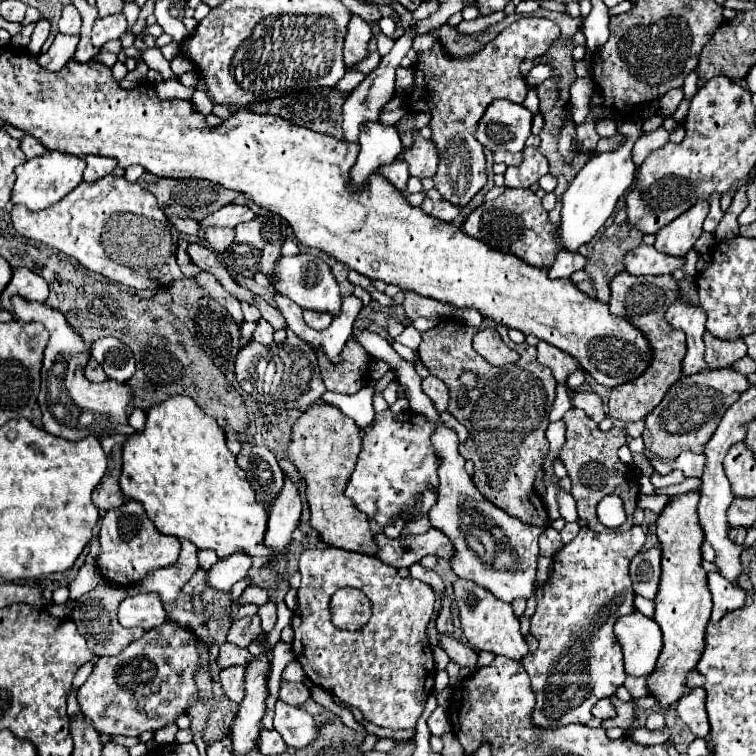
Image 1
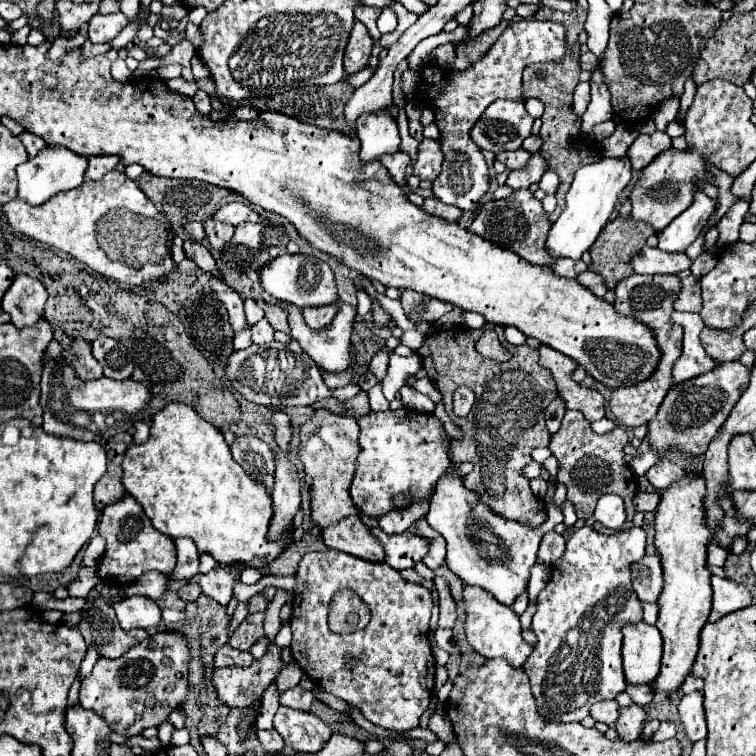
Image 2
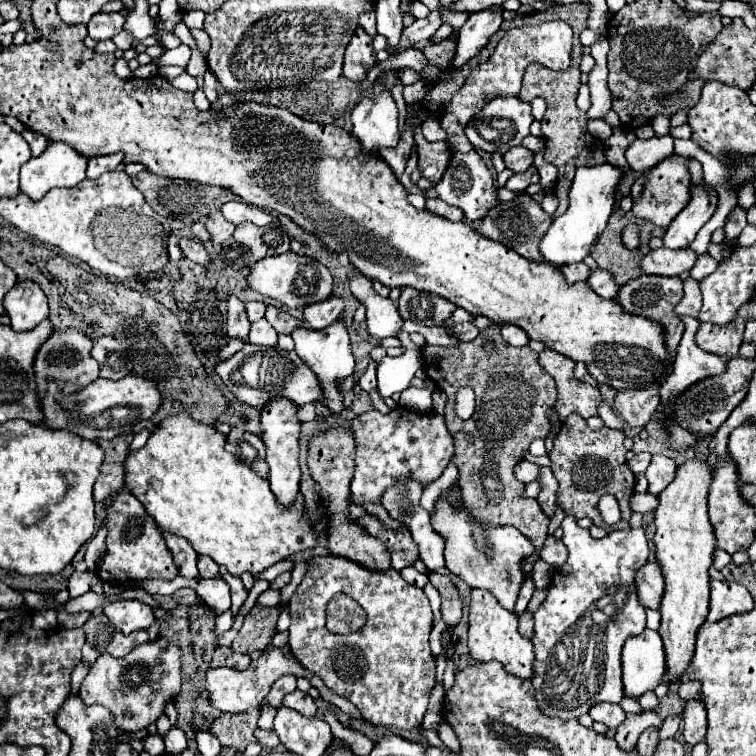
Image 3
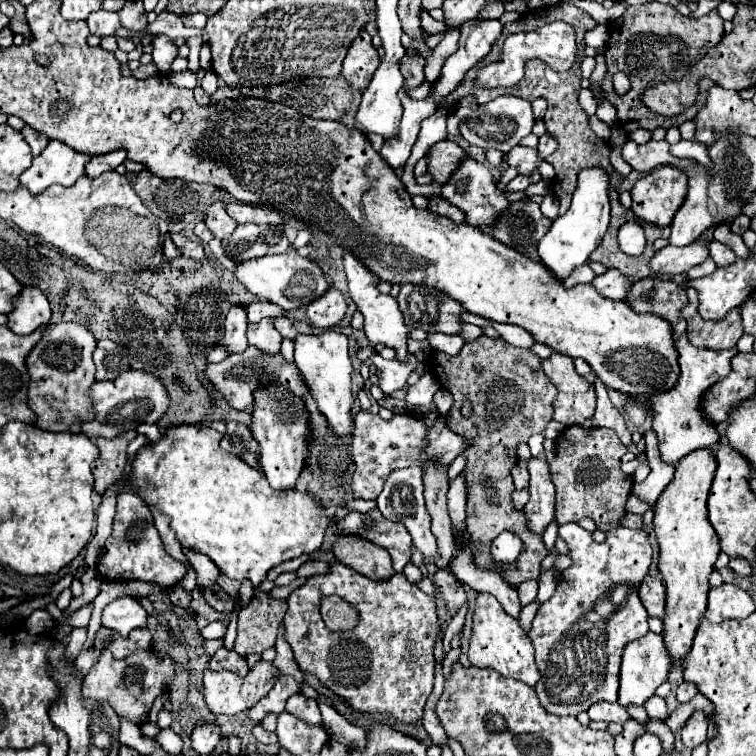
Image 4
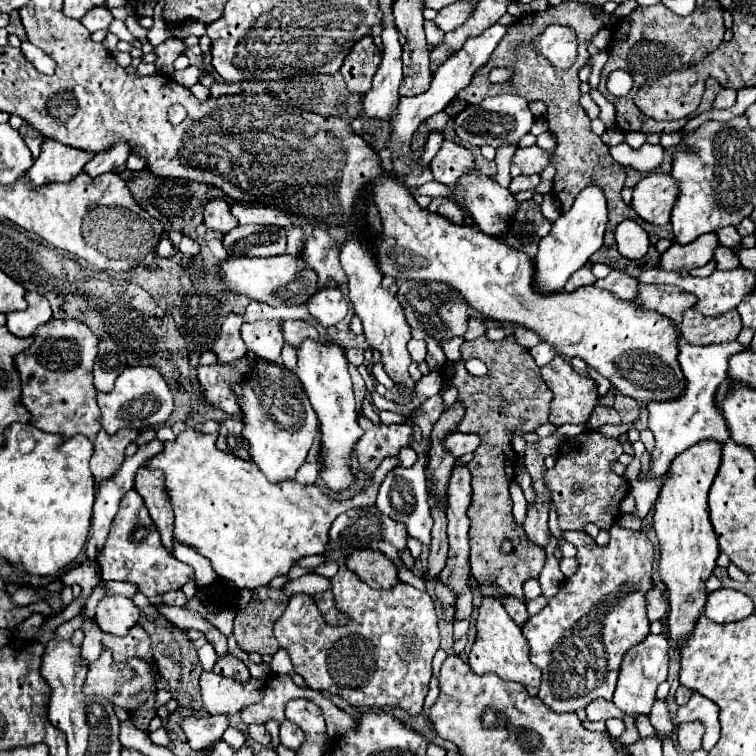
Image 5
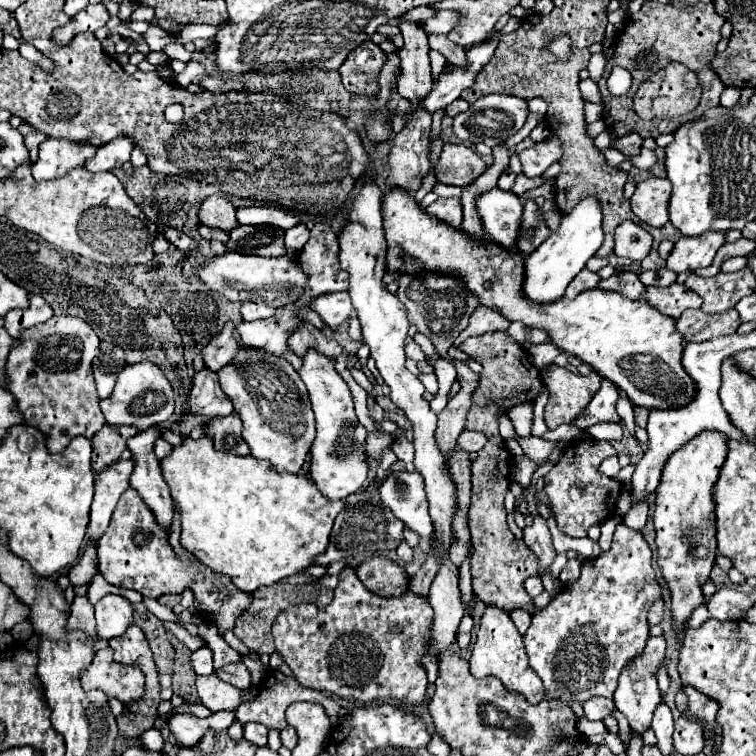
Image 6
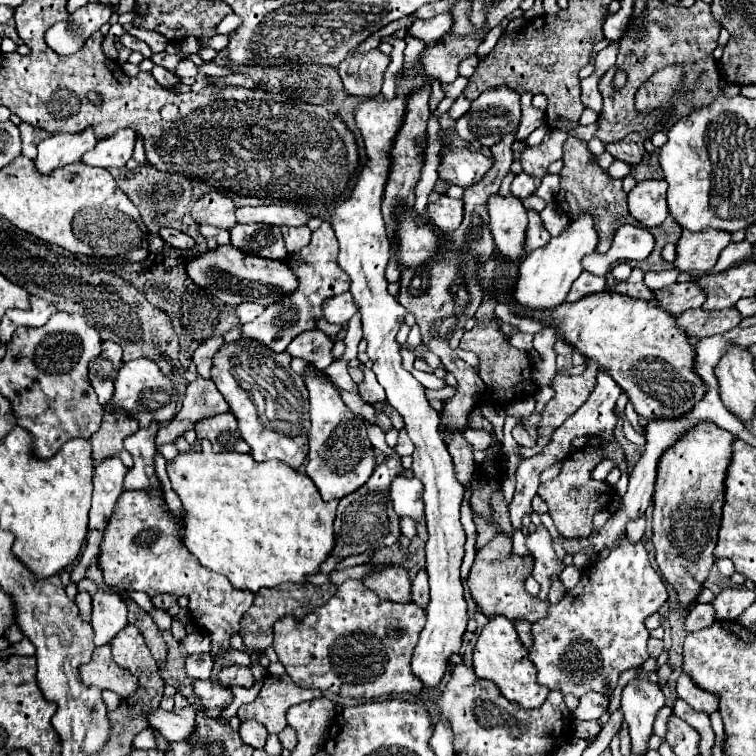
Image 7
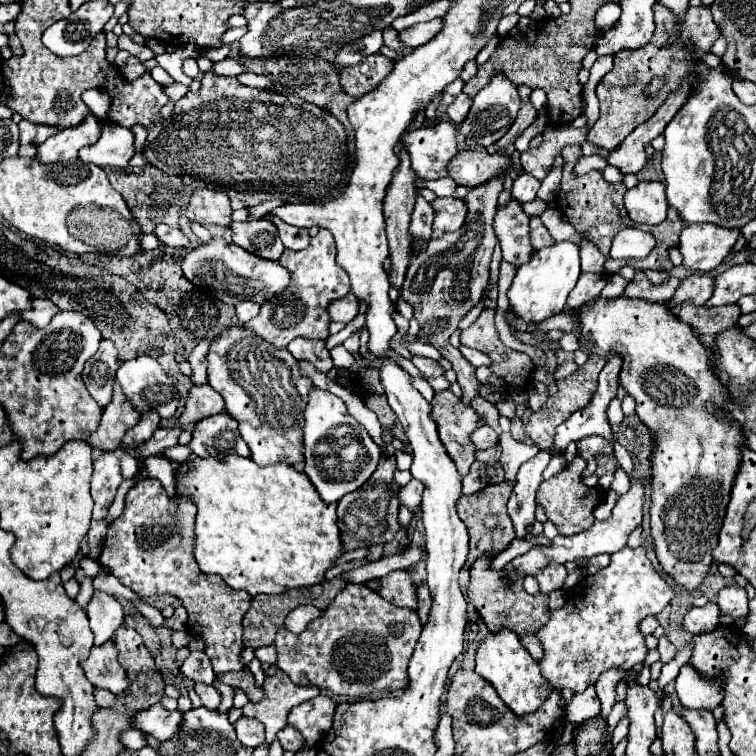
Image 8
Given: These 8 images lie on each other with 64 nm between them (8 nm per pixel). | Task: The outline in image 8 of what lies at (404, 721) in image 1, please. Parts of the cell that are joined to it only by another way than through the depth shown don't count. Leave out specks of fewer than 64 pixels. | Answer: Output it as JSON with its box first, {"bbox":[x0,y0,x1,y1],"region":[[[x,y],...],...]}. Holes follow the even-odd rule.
{"bbox":[276,584,422,698],"region":[[[346,584],[330,606],[312,620],[304,632],[294,634],[286,626],[276,634],[278,666],[298,686],[318,686],[346,698],[364,698],[372,688],[406,688],[408,660],[412,656],[422,622],[416,610],[394,606],[364,584]]]}

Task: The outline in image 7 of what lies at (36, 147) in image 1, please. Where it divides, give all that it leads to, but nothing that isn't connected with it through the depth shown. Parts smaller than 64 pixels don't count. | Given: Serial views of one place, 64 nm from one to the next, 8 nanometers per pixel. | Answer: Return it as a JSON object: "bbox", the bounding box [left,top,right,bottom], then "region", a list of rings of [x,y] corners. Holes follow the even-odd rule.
{"bbox":[18,122,50,160],"region":[[[20,122],[18,128],[20,128],[20,136],[22,136],[22,154],[34,160],[34,158],[36,158],[36,146],[38,146],[42,140],[46,140],[50,134],[48,134],[46,130],[34,128],[34,126],[26,124],[26,122]]]}

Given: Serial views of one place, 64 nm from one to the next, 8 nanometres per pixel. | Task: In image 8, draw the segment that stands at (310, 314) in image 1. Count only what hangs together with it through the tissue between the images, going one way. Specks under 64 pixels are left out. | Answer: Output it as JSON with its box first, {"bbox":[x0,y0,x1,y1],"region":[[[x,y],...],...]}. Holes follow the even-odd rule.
{"bbox":[328,294,360,324],"region":[[[346,294],[344,298],[340,300],[334,300],[330,306],[328,306],[328,314],[330,314],[330,320],[332,322],[344,322],[348,324],[350,320],[354,320],[354,316],[358,314],[358,308],[360,308],[360,302],[358,298],[354,298],[354,294]]]}

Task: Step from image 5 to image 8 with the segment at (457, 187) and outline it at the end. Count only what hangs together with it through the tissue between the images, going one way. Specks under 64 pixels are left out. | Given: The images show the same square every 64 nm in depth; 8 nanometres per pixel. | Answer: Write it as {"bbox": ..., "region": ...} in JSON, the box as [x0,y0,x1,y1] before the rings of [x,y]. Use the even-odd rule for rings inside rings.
{"bbox":[494,198,534,266],"region":[[[514,198],[506,206],[498,206],[494,216],[494,232],[502,246],[502,256],[514,266],[530,260],[534,248],[528,236],[528,216]]]}

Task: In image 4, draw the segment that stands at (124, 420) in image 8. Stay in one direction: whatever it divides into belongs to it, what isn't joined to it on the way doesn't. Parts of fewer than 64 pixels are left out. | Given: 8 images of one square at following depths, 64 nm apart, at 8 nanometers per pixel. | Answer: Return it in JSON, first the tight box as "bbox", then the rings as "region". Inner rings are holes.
{"bbox":[92,430,136,496],"region":[[[130,430],[116,436],[114,440],[104,440],[104,438],[96,440],[96,446],[100,450],[100,458],[92,466],[92,474],[96,478],[94,484],[96,494],[102,496],[106,492],[106,486],[114,486],[114,482],[120,482],[124,478],[128,466],[126,446],[134,436],[136,432]]]}

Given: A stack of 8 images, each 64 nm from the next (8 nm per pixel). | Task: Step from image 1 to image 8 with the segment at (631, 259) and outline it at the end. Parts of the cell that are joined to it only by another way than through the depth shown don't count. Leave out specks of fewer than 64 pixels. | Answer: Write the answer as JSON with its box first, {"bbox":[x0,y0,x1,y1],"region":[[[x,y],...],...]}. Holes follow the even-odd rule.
{"bbox":[678,224,740,272],"region":[[[714,224],[684,226],[678,250],[682,252],[682,266],[694,272],[714,270],[730,252],[740,230],[728,230]]]}

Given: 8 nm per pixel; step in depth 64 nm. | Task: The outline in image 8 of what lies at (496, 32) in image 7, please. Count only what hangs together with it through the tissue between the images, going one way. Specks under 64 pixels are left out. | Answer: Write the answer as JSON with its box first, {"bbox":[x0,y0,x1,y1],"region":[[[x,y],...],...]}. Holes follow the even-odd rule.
{"bbox":[475,34,500,66],"region":[[[496,34],[494,37],[490,39],[487,45],[478,53],[478,55],[475,58],[478,66],[487,62],[490,56],[492,56],[492,54],[494,53],[494,51],[496,50],[499,44],[499,40],[500,40],[500,37],[498,34]]]}

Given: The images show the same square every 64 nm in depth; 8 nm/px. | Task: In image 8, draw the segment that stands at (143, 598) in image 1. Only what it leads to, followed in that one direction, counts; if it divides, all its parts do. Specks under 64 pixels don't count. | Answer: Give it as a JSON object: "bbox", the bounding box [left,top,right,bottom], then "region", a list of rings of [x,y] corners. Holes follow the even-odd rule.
{"bbox":[86,590,124,646],"region":[[[94,590],[94,596],[90,598],[86,616],[90,620],[96,646],[108,642],[114,636],[114,632],[124,624],[124,610],[120,602],[114,596],[98,590]]]}

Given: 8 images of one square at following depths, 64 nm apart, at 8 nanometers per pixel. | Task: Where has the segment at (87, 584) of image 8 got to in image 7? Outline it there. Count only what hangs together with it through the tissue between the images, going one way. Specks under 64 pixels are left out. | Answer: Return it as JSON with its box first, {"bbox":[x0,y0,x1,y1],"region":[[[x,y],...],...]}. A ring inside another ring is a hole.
{"bbox":[74,592,92,622],"region":[[[80,592],[74,602],[76,602],[78,610],[80,610],[80,618],[84,622],[90,622],[90,610],[92,610],[92,598],[90,598],[90,594],[88,592]]]}

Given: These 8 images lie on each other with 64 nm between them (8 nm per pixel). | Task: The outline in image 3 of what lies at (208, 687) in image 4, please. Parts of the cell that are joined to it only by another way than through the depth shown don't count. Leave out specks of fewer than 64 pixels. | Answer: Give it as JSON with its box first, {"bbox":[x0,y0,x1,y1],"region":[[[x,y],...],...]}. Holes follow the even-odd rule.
{"bbox":[206,643,362,720],"region":[[[269,643],[266,650],[264,650],[264,654],[262,654],[258,660],[252,661],[252,664],[250,664],[246,670],[210,668],[208,674],[206,674],[206,684],[208,684],[208,692],[210,692],[210,702],[212,702],[212,706],[216,706],[216,708],[222,710],[222,712],[246,712],[248,708],[258,708],[258,706],[262,704],[262,698],[266,698],[266,694],[270,692],[274,680],[280,678],[282,674],[296,674],[296,676],[308,678],[308,680],[312,682],[312,686],[320,690],[320,696],[326,698],[326,700],[330,700],[330,704],[334,704],[334,706],[340,708],[344,714],[348,714],[348,716],[352,716],[352,718],[356,718],[356,720],[362,718],[360,710],[358,710],[352,702],[348,702],[348,700],[342,698],[342,696],[332,694],[332,692],[324,686],[324,682],[322,682],[318,676],[314,676],[312,672],[304,670],[296,660],[286,658],[284,652],[282,652],[280,648],[276,648],[276,646],[272,646],[271,643]]]}

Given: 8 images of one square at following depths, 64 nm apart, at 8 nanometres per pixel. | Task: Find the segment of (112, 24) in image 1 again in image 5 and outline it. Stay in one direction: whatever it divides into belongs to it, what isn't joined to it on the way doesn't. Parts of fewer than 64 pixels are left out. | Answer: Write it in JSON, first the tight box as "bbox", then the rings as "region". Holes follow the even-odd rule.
{"bbox":[82,6,114,32],"region":[[[96,6],[92,8],[84,18],[82,18],[82,24],[90,30],[90,32],[96,32],[96,30],[108,30],[110,24],[112,24],[114,16],[110,14],[110,10],[106,10],[104,6]]]}

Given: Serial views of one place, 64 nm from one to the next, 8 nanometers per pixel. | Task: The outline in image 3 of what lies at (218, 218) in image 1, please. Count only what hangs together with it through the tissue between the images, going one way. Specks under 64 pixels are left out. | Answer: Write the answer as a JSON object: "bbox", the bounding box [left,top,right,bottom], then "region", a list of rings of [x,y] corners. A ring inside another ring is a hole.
{"bbox":[222,202,274,226],"region":[[[228,202],[224,204],[222,208],[222,214],[228,222],[232,224],[242,224],[242,222],[252,222],[252,224],[258,224],[258,226],[264,226],[268,222],[274,220],[272,214],[264,212],[262,208],[256,208],[252,204],[244,204],[244,202]]]}

